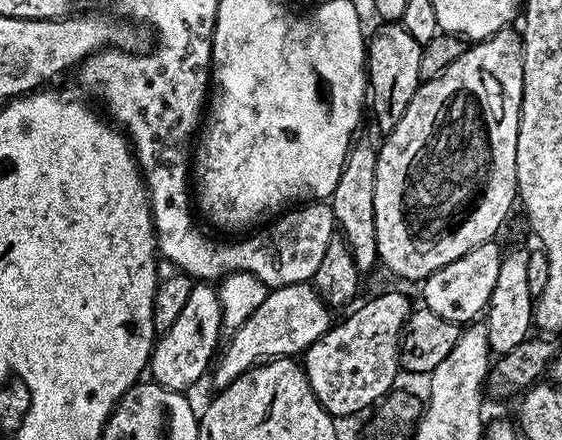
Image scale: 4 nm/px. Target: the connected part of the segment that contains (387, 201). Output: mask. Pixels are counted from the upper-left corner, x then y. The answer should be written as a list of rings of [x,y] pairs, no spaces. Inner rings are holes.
[[[507,27],[501,33],[496,33],[492,37],[486,38],[471,44],[448,67],[431,81],[422,81],[415,95],[412,97],[408,109],[400,118],[400,123],[395,129],[385,134],[383,145],[378,149],[378,162],[376,163],[376,247],[378,248],[379,262],[387,265],[398,277],[403,277],[406,281],[421,283],[430,277],[440,267],[460,259],[472,247],[476,247],[485,241],[493,241],[499,235],[498,228],[506,221],[506,216],[510,213],[510,208],[516,205],[518,196],[518,180],[516,179],[516,135],[518,134],[518,124],[520,123],[520,111],[522,110],[522,88],[524,87],[524,59],[522,58],[522,39],[517,32],[513,33],[513,28]]]

